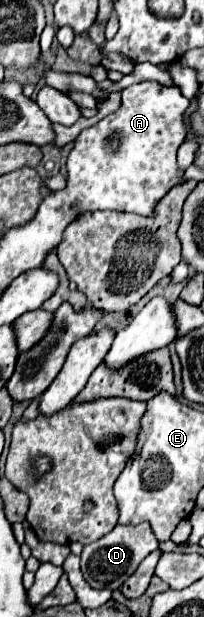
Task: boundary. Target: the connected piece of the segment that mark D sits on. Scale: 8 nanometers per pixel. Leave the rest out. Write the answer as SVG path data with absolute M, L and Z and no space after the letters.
M116 524L112 532L108 532L106 536L102 536L96 542L84 546L80 570L84 574L84 580L92 588L96 588L96 590L104 590L104 588L118 590L126 582L126 578L130 578L130 574L134 574L138 564L156 548L158 548L158 540L154 538L148 524L138 524L138 526Z

